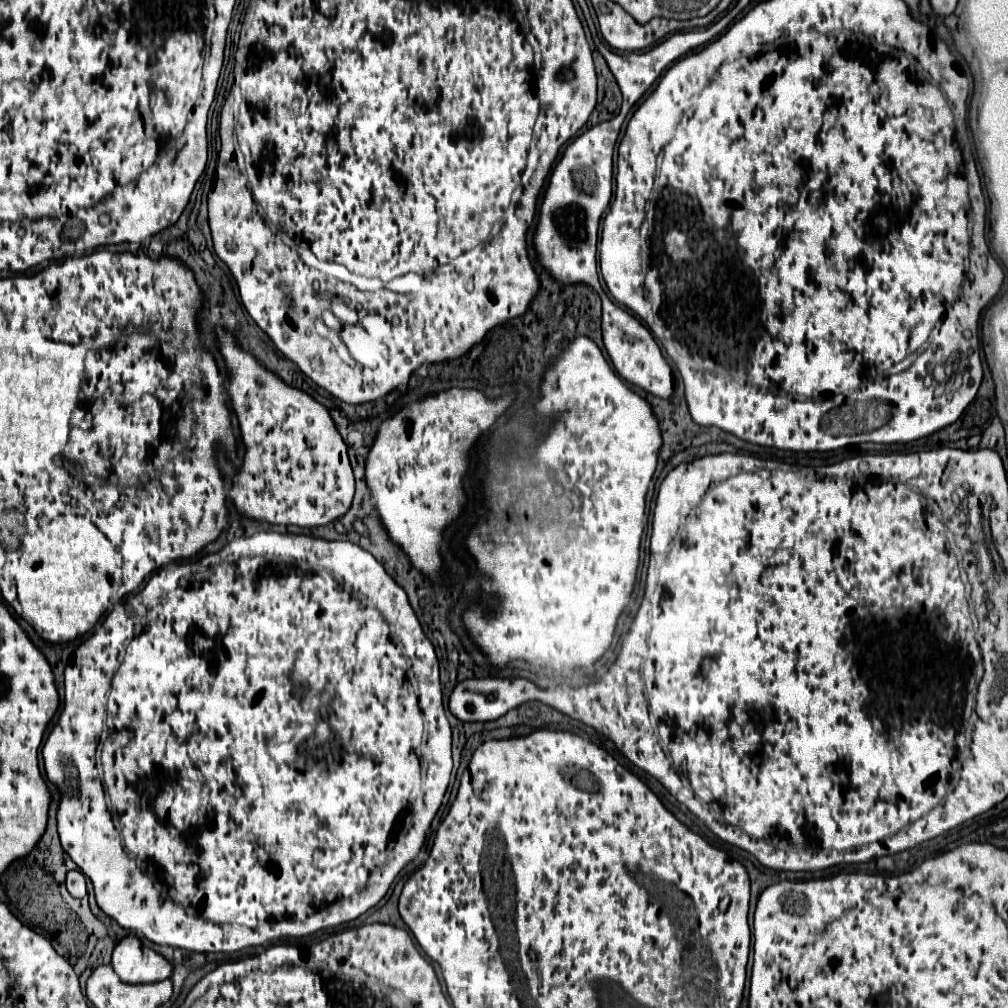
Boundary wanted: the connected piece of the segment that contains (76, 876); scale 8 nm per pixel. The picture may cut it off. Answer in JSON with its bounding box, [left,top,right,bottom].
[66,870,86,898]

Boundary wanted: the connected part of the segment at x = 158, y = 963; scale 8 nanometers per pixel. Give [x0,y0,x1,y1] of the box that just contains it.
[112,934,172,984]

